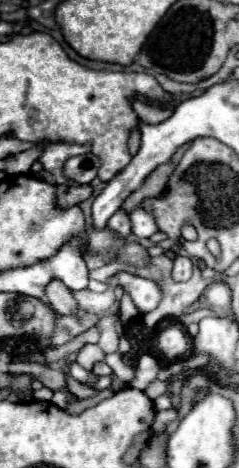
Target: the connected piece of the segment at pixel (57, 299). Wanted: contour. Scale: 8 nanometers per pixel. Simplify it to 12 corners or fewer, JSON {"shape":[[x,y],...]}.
{"shape":[[60,280],[48,284],[46,298],[58,314],[78,314],[72,292]]}

